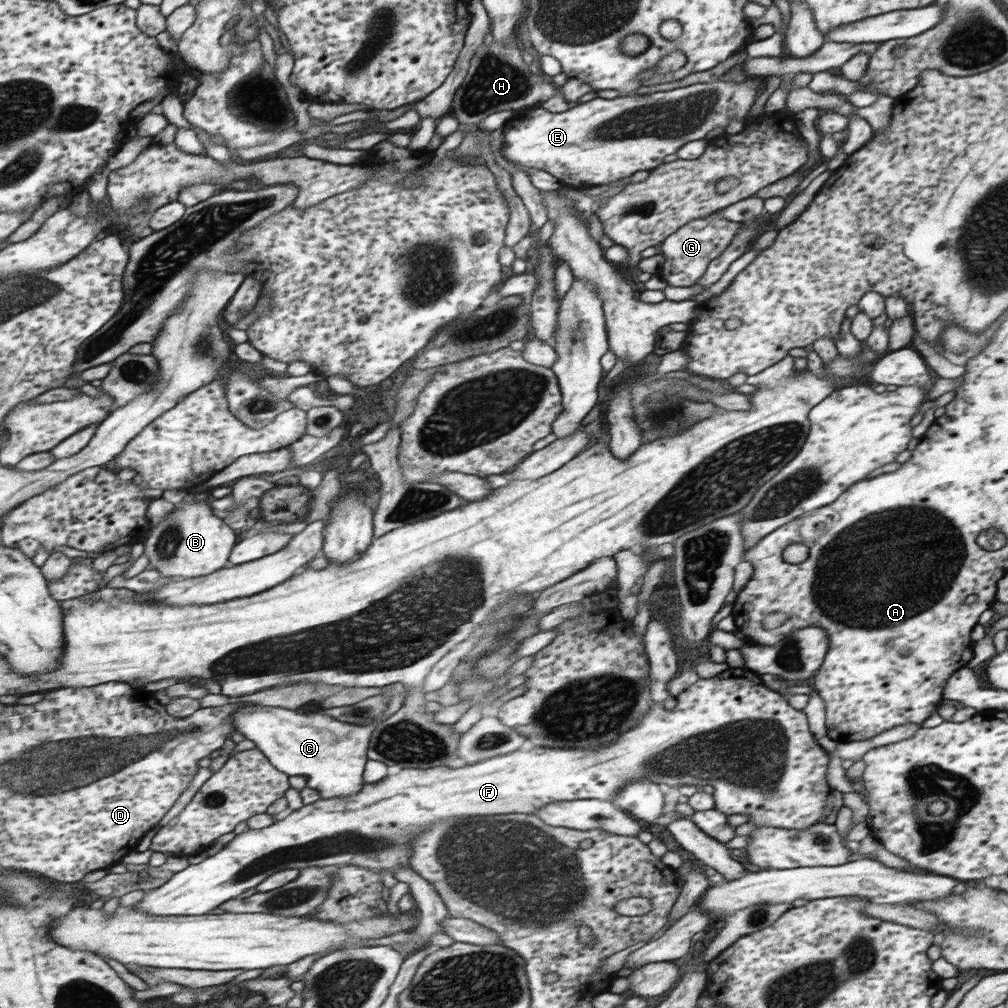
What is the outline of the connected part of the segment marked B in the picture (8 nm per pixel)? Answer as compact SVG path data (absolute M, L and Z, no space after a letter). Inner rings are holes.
M186 495L176 504L173 514L150 530L145 540L144 554L149 559L149 566L162 576L173 579L189 579L208 576L228 566L232 550L236 548L238 532L227 524L223 518L213 514L209 500L191 502Z

